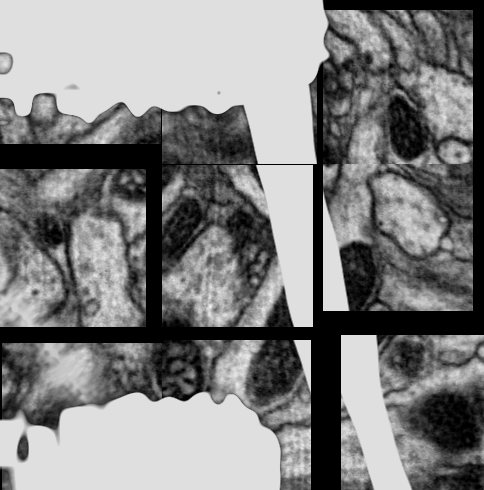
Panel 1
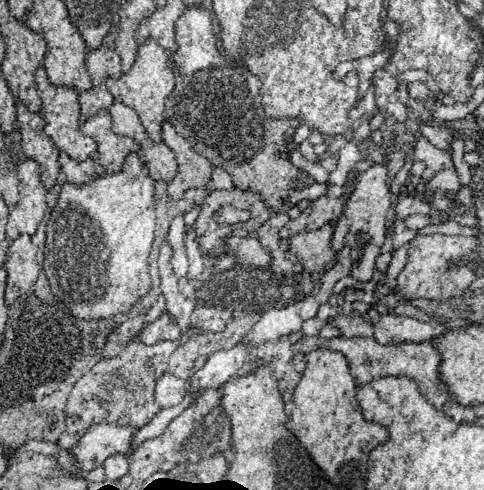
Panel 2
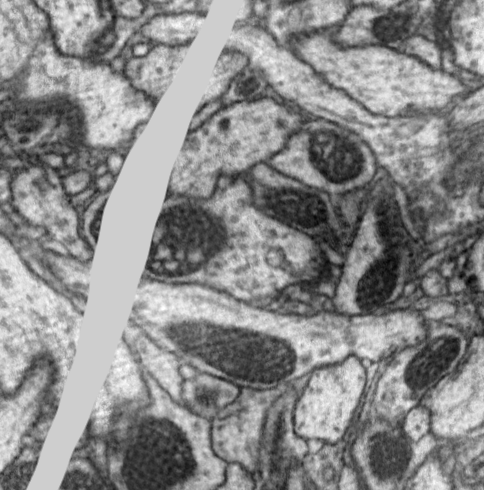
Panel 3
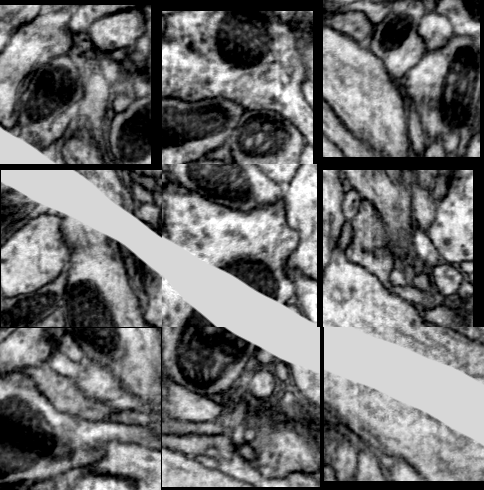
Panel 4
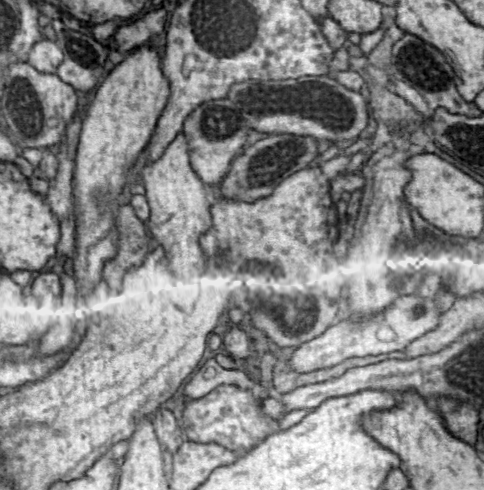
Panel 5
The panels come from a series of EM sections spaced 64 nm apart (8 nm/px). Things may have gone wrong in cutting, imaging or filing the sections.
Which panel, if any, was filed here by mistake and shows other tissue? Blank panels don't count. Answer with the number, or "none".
2

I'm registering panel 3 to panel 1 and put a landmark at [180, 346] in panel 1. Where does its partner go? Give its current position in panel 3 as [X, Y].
[196, 244]

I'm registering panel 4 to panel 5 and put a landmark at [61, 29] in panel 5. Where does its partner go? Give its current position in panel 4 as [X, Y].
[417, 1]

